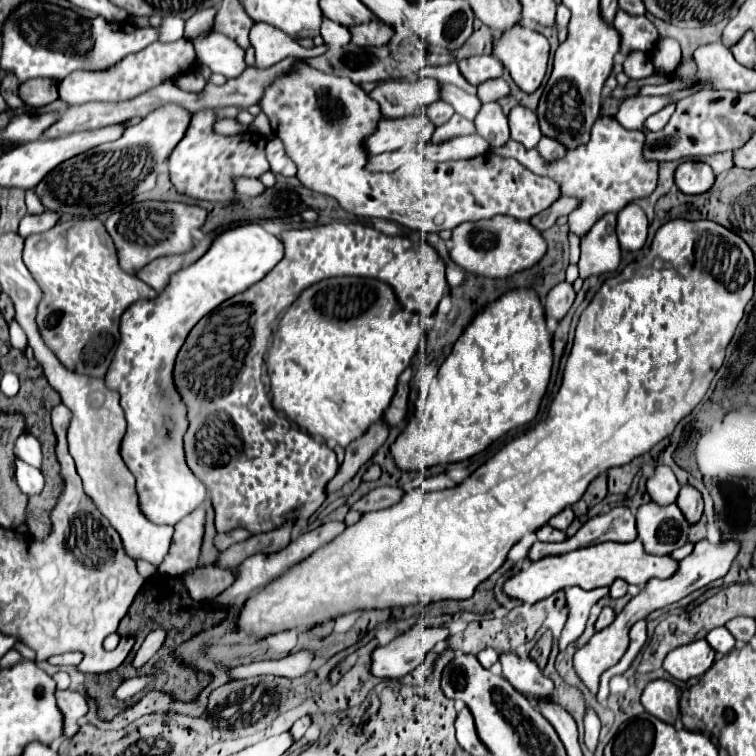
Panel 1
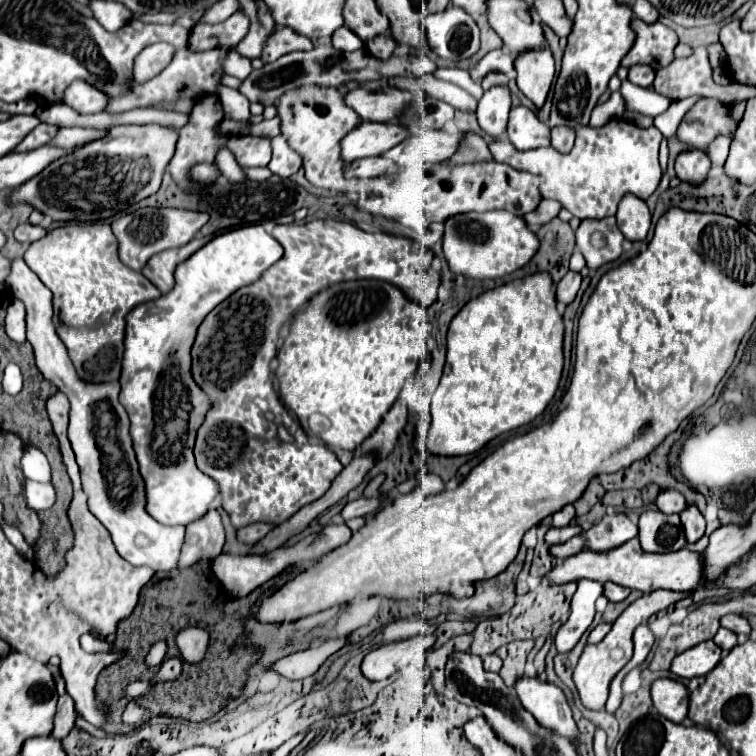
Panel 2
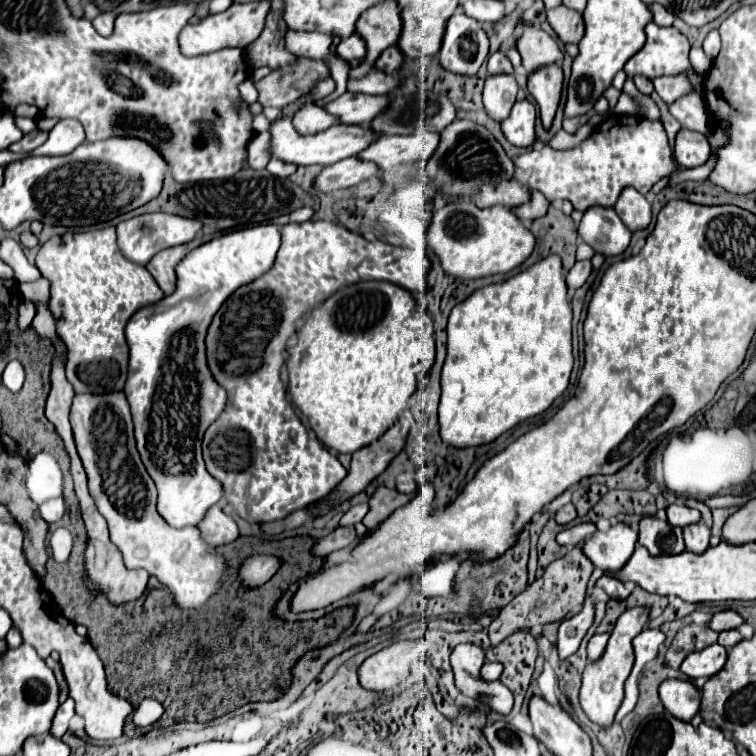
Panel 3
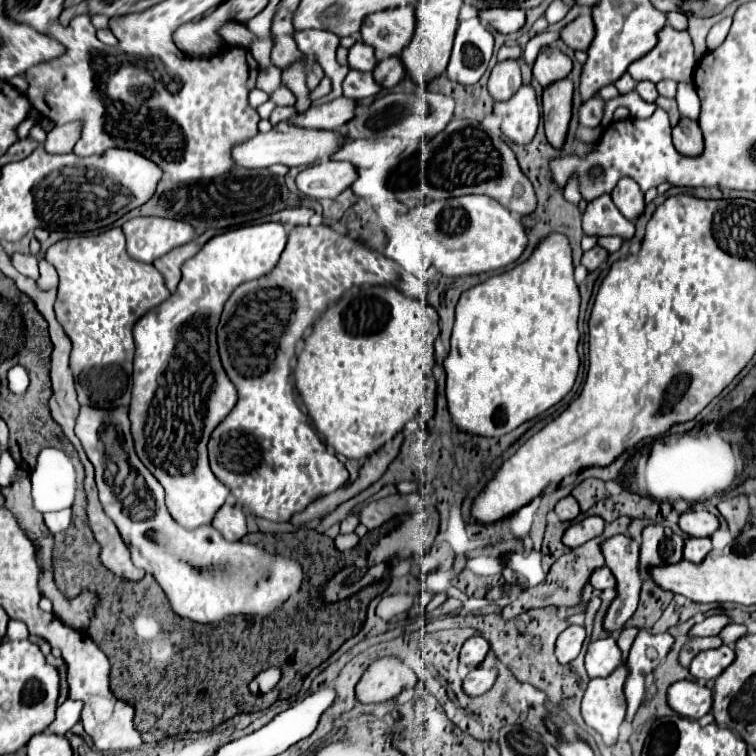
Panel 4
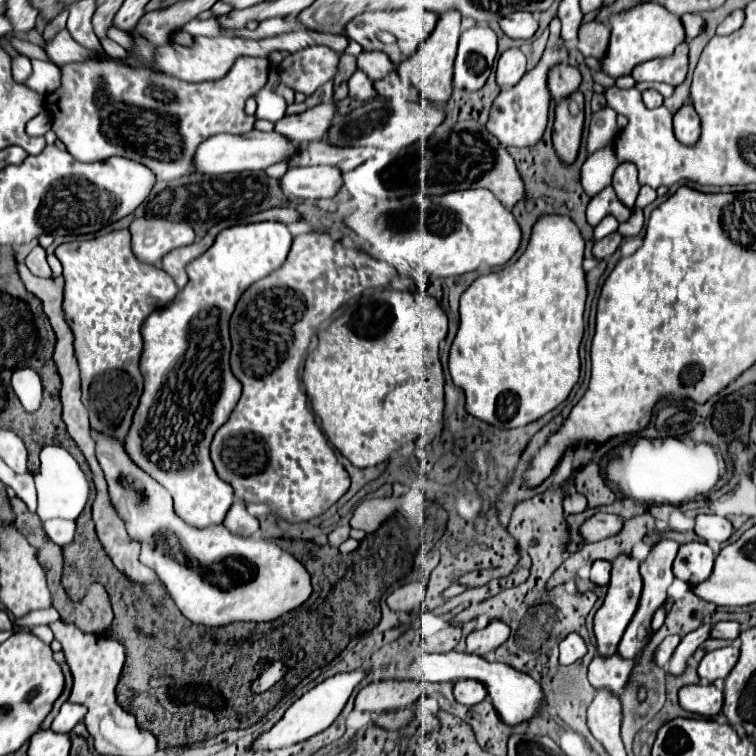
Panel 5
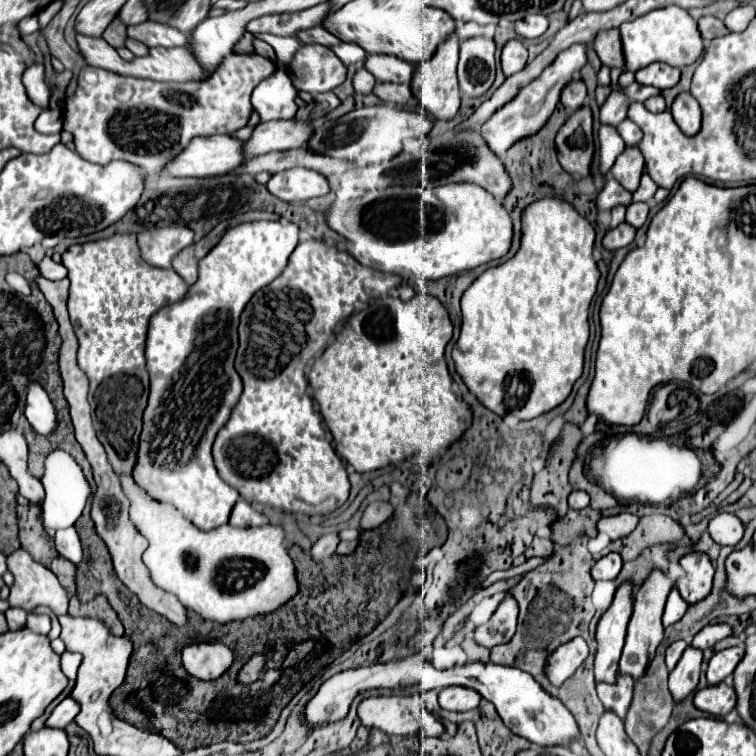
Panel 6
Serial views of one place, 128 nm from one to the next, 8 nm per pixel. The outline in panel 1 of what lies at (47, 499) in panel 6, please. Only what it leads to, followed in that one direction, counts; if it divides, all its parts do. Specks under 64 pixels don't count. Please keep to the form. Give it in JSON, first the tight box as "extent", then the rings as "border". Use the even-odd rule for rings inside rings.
{"extent":[14,434,42,468],"border":[[[22,434],[22,436],[16,440],[14,452],[16,452],[16,456],[18,456],[22,462],[32,464],[34,468],[40,468],[40,466],[42,466],[40,442],[38,442],[32,434]]]}

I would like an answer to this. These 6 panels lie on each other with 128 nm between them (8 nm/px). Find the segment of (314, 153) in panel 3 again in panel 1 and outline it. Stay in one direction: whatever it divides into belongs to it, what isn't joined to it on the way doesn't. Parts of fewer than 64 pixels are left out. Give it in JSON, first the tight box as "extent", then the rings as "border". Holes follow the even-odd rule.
{"extent":[364,116,432,156],"border":[[[408,116],[400,120],[380,120],[376,130],[366,136],[364,150],[374,156],[382,152],[392,152],[398,148],[412,148],[416,142],[428,142],[432,138],[432,122],[420,116]]]}

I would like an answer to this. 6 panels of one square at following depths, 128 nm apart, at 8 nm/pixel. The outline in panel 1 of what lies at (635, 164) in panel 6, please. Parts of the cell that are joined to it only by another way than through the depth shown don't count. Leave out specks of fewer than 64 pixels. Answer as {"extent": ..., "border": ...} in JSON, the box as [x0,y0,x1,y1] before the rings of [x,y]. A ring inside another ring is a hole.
{"extent":[616,202,648,250],"border":[[[630,202],[618,212],[616,234],[620,246],[626,250],[640,250],[644,246],[648,234],[648,218],[638,204]]]}

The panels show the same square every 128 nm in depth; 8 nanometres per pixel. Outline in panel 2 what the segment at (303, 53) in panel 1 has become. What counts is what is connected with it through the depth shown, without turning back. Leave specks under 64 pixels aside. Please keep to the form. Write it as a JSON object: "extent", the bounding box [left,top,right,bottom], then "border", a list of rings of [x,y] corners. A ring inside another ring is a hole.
{"extent":[264,28,314,60],"border":[[[278,28],[272,38],[268,38],[268,44],[264,46],[264,54],[268,54],[270,60],[277,60],[281,56],[293,51],[309,51],[314,48],[312,40],[294,32],[292,28]]]}

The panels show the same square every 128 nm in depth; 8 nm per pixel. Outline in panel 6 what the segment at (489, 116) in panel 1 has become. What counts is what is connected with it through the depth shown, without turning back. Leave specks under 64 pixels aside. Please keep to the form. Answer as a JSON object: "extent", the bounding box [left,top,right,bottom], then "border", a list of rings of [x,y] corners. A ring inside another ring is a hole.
{"extent":[502,40,528,76],"border":[[[508,40],[502,48],[502,70],[506,76],[520,72],[526,66],[528,50],[520,40]]]}

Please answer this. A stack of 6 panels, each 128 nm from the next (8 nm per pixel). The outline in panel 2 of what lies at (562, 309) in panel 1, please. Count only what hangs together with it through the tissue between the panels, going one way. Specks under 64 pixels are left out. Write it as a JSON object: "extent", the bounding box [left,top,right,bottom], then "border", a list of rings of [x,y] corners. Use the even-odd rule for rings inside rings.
{"extent":[556,272,582,304],"border":[[[568,272],[558,284],[556,284],[556,298],[560,304],[570,304],[576,298],[576,292],[580,288],[582,276],[580,272]]]}

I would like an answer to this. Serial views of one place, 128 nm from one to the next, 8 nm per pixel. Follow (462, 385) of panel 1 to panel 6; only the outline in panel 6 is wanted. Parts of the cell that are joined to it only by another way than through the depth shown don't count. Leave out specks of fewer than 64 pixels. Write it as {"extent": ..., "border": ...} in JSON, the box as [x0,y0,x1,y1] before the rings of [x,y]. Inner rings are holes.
{"extent":[452,198,600,420],"border":[[[540,198],[540,200],[536,200],[534,204],[528,204],[522,210],[522,240],[520,240],[518,252],[510,260],[506,260],[504,264],[488,268],[462,294],[462,332],[460,332],[460,338],[456,342],[456,348],[454,348],[452,356],[454,356],[454,362],[456,362],[456,370],[462,376],[462,380],[466,382],[466,386],[492,412],[496,412],[500,416],[512,414],[512,416],[516,416],[520,420],[536,418],[536,416],[540,416],[540,414],[556,408],[558,404],[562,404],[568,398],[568,394],[572,392],[574,382],[582,376],[584,348],[588,344],[588,334],[590,334],[588,308],[590,308],[590,302],[592,302],[592,298],[596,294],[596,286],[598,286],[598,280],[600,280],[600,270],[598,270],[598,264],[596,264],[594,256],[592,256],[594,238],[596,238],[596,232],[594,232],[592,224],[584,216],[580,216],[578,210],[572,204],[568,204],[562,198]]]}

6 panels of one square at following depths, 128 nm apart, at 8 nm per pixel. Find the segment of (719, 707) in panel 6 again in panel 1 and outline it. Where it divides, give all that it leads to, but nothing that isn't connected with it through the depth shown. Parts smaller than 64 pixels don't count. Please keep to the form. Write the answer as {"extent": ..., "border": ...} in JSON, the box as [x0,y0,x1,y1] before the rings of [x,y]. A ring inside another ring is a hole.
{"extent":[642,680,680,724],"border":[[[652,680],[642,694],[642,704],[652,716],[674,724],[680,716],[680,690],[670,680]]]}

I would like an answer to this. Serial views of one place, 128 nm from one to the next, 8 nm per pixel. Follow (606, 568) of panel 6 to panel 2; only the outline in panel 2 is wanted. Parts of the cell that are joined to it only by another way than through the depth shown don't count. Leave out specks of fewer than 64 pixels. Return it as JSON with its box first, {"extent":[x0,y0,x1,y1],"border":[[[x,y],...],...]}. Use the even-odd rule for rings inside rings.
{"extent":[604,582,630,602],"border":[[[606,582],[604,584],[604,596],[610,600],[610,602],[622,602],[624,598],[628,598],[630,590],[620,586],[620,584],[614,584],[614,582]]]}

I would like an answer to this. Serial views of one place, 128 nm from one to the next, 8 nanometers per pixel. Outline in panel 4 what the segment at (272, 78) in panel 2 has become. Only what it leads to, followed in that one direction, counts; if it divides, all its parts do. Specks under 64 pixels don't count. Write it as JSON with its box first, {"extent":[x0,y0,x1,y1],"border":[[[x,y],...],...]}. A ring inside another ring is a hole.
{"extent":[270,84,296,106],"border":[[[282,84],[282,86],[280,86],[280,90],[278,90],[278,92],[274,92],[270,98],[272,98],[278,106],[294,106],[294,102],[296,102],[294,94],[292,94],[288,88],[284,88],[284,84]]]}

